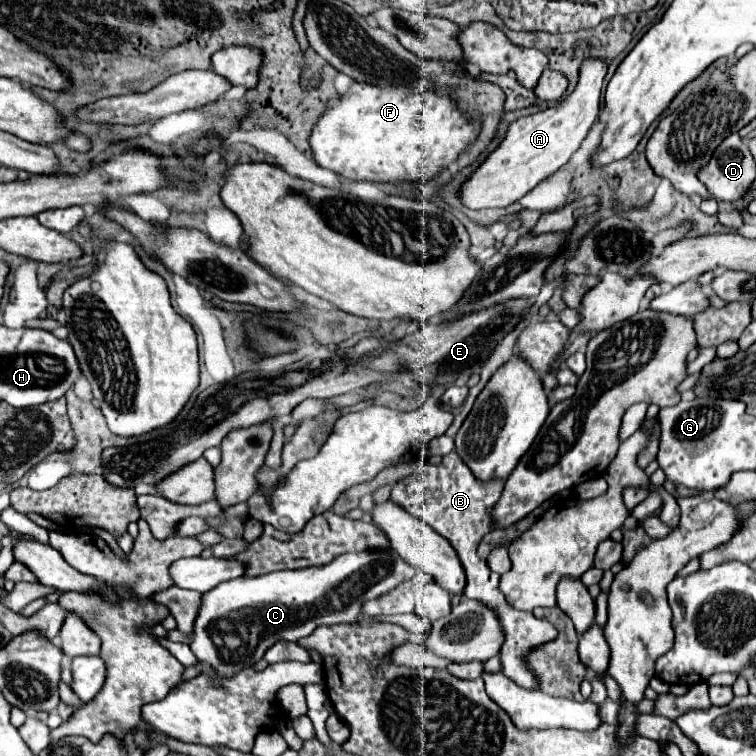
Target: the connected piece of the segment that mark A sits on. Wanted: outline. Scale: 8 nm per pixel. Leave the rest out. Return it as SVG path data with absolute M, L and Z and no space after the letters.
M585 60L581 66L579 84L569 96L547 110L515 120L499 148L491 152L475 174L463 184L463 204L467 208L505 208L521 200L541 180L567 164L599 116L601 84L605 74L607 64L603 64L603 60Z

